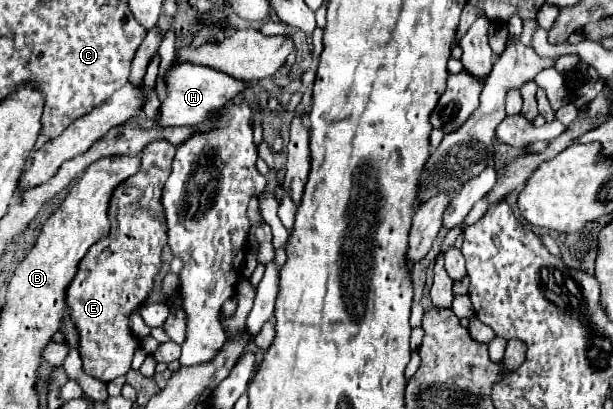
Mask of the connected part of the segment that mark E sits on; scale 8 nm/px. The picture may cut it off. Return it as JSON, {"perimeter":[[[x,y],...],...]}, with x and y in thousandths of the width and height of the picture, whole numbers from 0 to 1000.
{"perimeter":[[[250,345],[230,379],[230,428],[240,428],[240,457],[210,457],[197,447],[178,496],[181,570],[158,589],[109,702],[109,760],[129,809],[129,863],[135,907],[168,936],[204,917],[217,863],[230,834],[210,804],[210,770],[246,721],[250,687],[263,663],[263,614],[272,599],[272,545],[263,506],[263,462],[279,423],[285,359],[272,345]]]}

